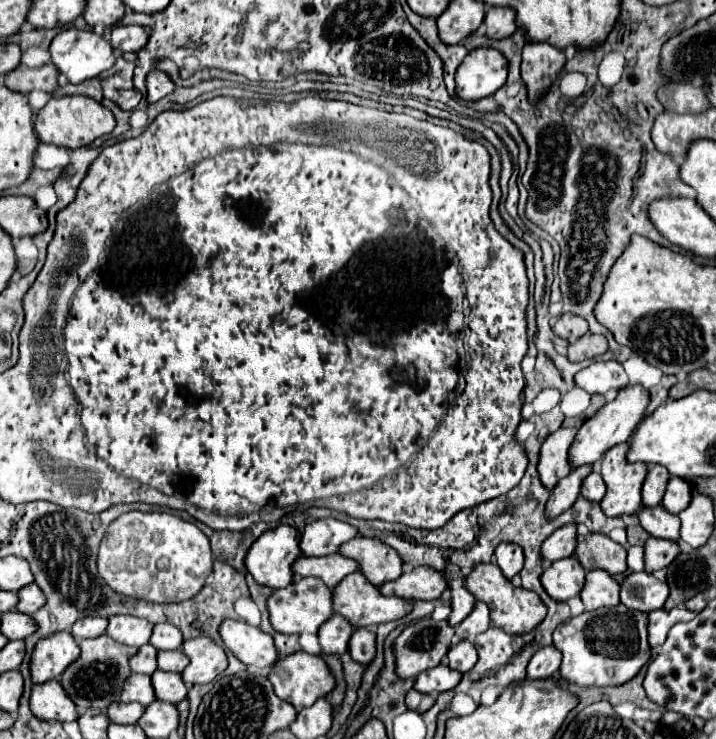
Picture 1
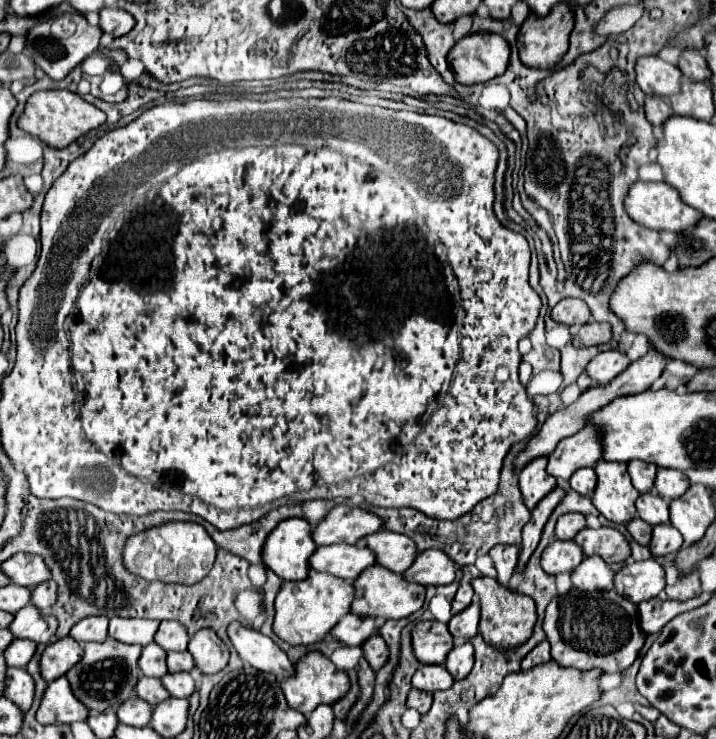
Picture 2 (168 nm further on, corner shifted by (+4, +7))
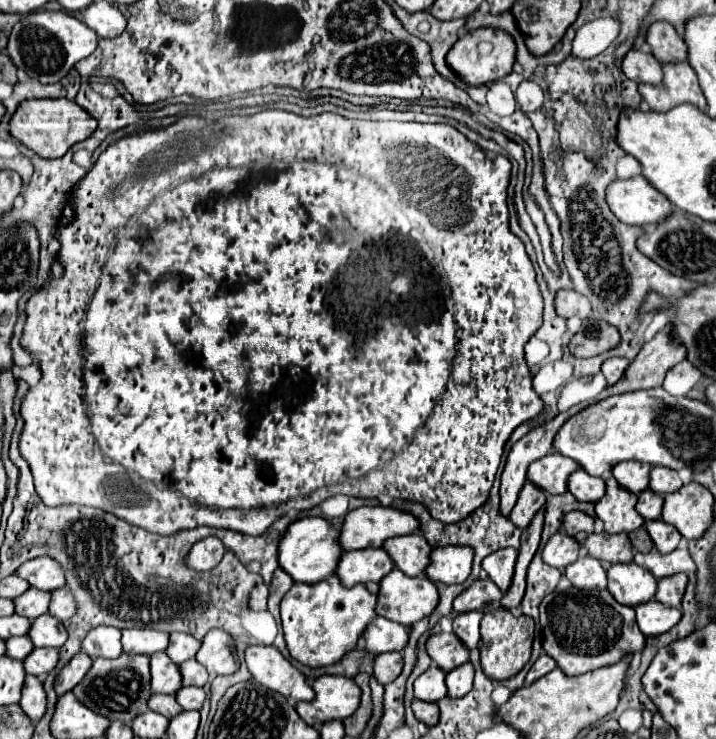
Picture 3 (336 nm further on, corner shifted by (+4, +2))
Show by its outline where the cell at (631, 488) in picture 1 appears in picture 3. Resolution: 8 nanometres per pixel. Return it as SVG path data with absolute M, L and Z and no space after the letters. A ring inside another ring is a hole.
M610 475L606 479L606 493L596 503L596 517L604 521L606 533L630 533L644 523L634 505L636 495L628 493L628 489L618 485L618 481Z

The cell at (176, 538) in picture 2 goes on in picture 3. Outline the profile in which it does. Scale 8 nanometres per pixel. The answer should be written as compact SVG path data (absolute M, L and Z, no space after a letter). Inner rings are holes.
M216 537L200 539L186 553L184 565L188 565L190 569L196 569L196 571L212 571L220 563L224 551L226 549L220 539L216 539Z

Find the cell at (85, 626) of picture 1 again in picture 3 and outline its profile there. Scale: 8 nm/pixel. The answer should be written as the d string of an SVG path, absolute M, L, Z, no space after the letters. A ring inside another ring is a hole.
M108 625L92 629L92 633L88 633L88 637L84 637L84 641L82 641L82 651L88 653L92 659L96 659L96 657L106 657L106 659L118 657L122 653L120 629L108 627Z

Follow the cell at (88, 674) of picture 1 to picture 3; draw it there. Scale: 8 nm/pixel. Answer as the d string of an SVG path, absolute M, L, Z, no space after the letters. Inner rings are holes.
M122 653L116 659L98 657L92 663L92 669L86 673L84 681L72 689L76 699L92 709L94 713L110 719L110 721L124 721L130 723L136 715L148 711L146 701L150 699L150 667L146 655L126 655Z

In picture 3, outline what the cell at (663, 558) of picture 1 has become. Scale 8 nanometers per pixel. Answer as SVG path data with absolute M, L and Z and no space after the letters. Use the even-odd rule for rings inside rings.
M662 519L648 523L646 529L648 529L648 533L650 533L650 537L652 537L654 545L656 545L656 549L658 549L662 555L672 553L672 551L678 547L680 539L682 539L682 535L680 535L672 525L664 523Z

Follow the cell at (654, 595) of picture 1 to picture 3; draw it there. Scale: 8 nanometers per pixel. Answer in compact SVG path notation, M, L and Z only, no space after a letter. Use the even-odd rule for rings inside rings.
M636 563L612 565L608 569L608 591L622 605L636 607L650 601L656 593L656 585L656 577Z

